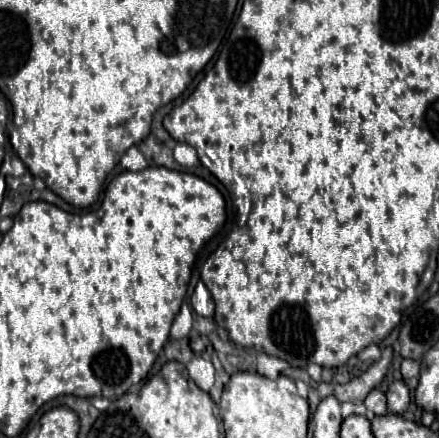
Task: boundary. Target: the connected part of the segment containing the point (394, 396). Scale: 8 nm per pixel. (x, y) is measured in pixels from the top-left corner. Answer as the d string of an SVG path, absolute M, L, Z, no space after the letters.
M397 380L393 384L389 384L389 390L387 390L387 406L389 406L389 412L393 414L403 414L409 406L409 400L411 400L411 394L405 386L403 380Z

